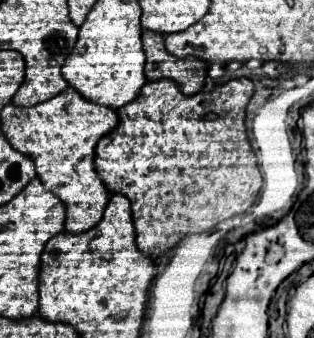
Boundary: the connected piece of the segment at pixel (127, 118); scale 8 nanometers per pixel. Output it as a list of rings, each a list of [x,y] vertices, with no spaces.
[[[242,77],[208,93],[200,91],[188,97],[170,79],[160,79],[148,81],[132,103],[116,109],[120,123],[98,141],[94,169],[110,193],[120,193],[130,199],[136,247],[148,257],[156,257],[172,249],[186,235],[208,231],[220,221],[244,213],[258,199],[262,175],[244,125],[246,105],[252,91],[254,83]]]

